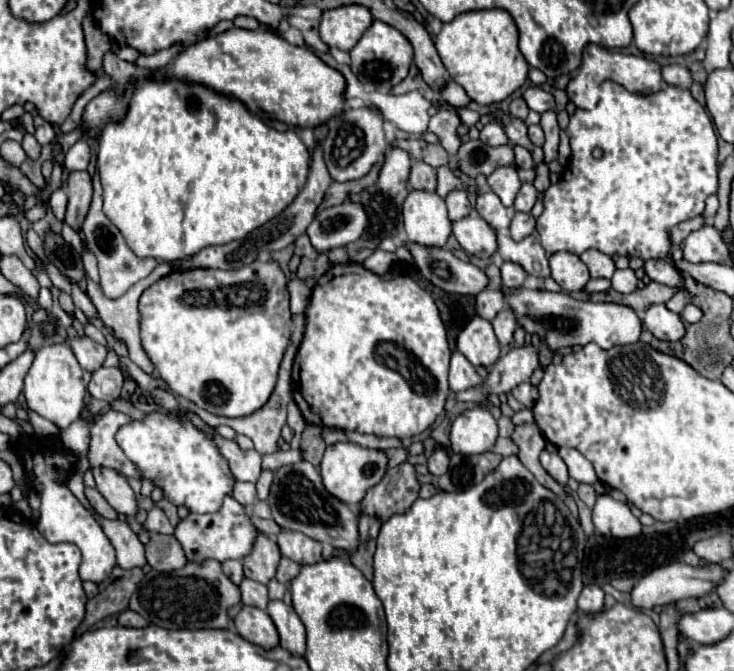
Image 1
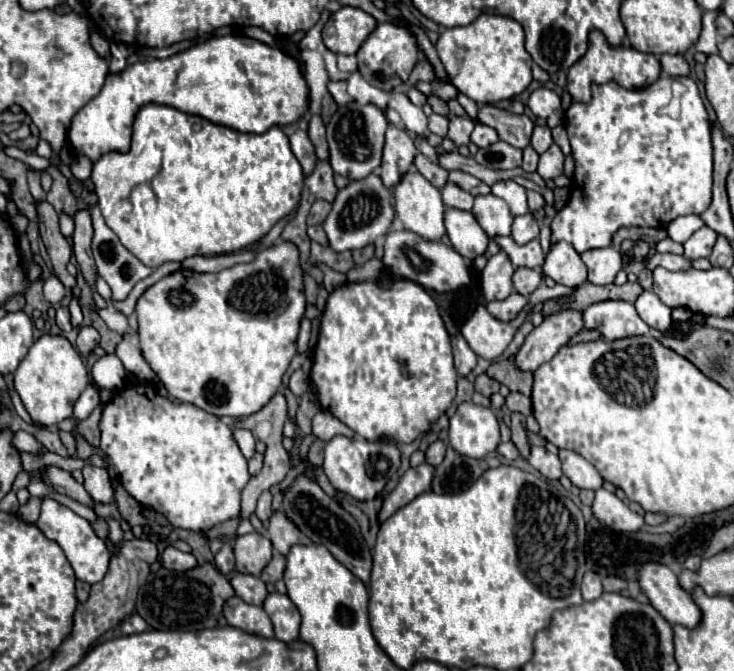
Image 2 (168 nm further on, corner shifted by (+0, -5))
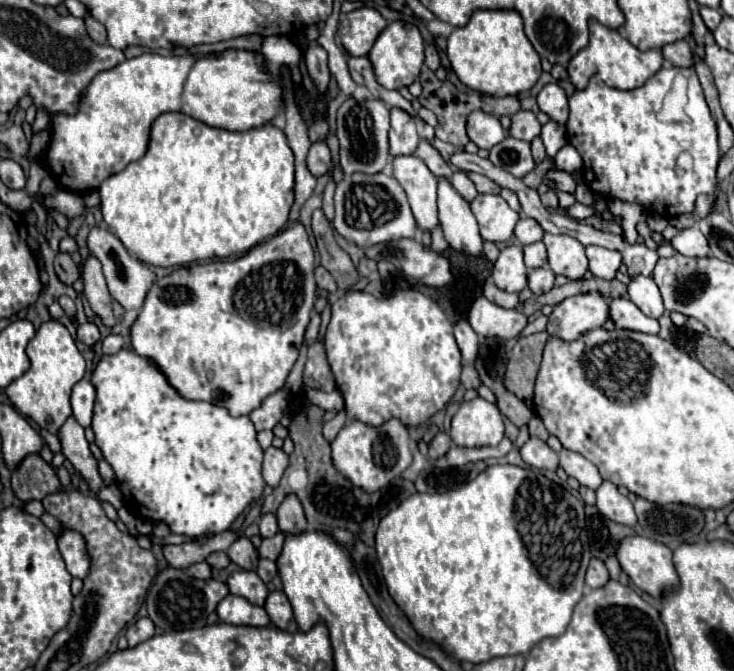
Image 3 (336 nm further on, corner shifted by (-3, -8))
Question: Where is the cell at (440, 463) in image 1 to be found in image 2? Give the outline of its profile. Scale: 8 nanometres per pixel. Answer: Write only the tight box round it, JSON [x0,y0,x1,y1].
[425,440,445,466]

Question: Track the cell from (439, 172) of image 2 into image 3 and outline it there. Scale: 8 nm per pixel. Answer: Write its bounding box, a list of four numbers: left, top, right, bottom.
[414,139,452,179]

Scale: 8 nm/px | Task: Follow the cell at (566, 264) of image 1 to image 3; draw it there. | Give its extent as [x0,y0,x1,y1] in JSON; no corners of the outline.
[544,233,588,281]

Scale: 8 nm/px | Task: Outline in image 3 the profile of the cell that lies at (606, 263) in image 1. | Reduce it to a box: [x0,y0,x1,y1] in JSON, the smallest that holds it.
[586,245,622,281]

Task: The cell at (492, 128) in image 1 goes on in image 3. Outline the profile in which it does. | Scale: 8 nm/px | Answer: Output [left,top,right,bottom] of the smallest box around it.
[466,111,506,149]

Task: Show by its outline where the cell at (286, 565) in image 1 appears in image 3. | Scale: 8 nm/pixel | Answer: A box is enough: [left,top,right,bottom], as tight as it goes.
[256,559,278,583]

